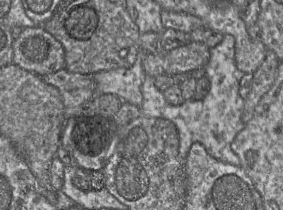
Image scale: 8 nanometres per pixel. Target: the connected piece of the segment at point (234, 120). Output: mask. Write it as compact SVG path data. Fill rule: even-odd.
M225 34L223 40L210 49L210 58L204 68L209 80L207 95L202 100L185 101L180 106L169 104L163 92L156 87L155 78L146 75L142 84L141 112L146 117L163 118L175 124L179 134L179 154L183 165L191 145L199 142L213 158L238 166L240 160L231 149L231 143L246 125L241 119L245 100L239 94L240 80L245 74L236 67L235 38L232 35Z

